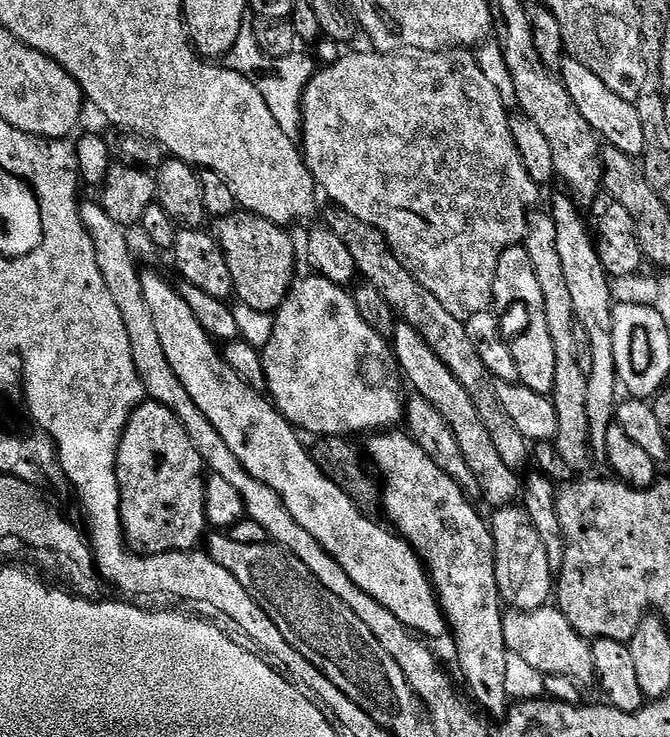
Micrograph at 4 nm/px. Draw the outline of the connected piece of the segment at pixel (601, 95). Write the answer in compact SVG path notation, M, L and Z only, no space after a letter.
M566 58L561 61L560 81L575 108L596 133L607 145L618 148L624 155L631 158L641 157L644 153L644 134L642 124L638 117L635 105L631 101L618 98L610 89L602 83L601 79L588 67L582 66L576 60Z

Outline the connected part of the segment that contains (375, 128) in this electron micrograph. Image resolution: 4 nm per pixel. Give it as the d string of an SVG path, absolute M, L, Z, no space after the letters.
M459 48L424 50L419 54L385 55L382 52L366 50L341 55L333 64L321 67L304 87L300 103L299 131L304 132L302 159L308 173L316 181L319 191L332 199L331 203L342 211L348 211L384 236L399 264L417 280L429 297L436 299L445 308L449 317L469 318L480 312L489 311L493 303L492 282L496 279L496 267L500 256L514 244L520 232L520 223L528 212L528 207L536 200L538 185L526 174L522 158L514 146L510 115L504 109L500 92L484 77L480 64L471 56L471 51Z

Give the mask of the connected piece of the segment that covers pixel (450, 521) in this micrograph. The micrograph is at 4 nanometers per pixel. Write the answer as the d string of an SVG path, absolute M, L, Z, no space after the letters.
M393 430L385 431L383 434L372 434L367 437L368 440L368 452L366 448L366 456L369 461L372 460L376 463L375 471L379 473L382 477L382 508L386 513L388 511L388 516L392 519L391 527L395 529L397 533L404 540L411 545L412 548L416 550L421 550L421 548L428 548L428 560L426 558L426 571L427 575L430 577L431 585L435 591L435 595L438 597L439 605L443 611L444 619L447 621L447 627L450 629L450 636L456 639L456 656L460 659L460 672L464 675L464 680L468 683L468 688L472 691L472 696L485 708L488 712L499 712L503 713L505 711L506 705L509 703L510 697L508 696L506 690L503 688L503 669L502 665L505 663L506 649L504 646L504 624L502 621L502 612L499 612L494 605L488 604L488 584L490 586L490 568L487 564L484 565L484 534L486 538L486 524L480 521L480 516L478 513L472 509L471 504L468 502L467 498L464 497L463 492L465 492L461 485L457 484L456 480L453 479L448 472L445 472L443 468L439 468L434 461L428 457L426 450L422 450L416 444L416 441L412 439L411 436L407 434L401 434L392 432Z

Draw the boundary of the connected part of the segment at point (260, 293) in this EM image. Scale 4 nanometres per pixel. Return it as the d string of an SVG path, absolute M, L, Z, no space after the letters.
M236 210L236 213L220 219L215 224L214 230L212 229L212 236L217 247L227 258L235 295L244 296L247 306L256 312L275 313L276 309L284 303L294 283L292 271L296 268L296 256L292 253L292 240L284 232L287 231L281 225L272 224L260 216L243 210Z

